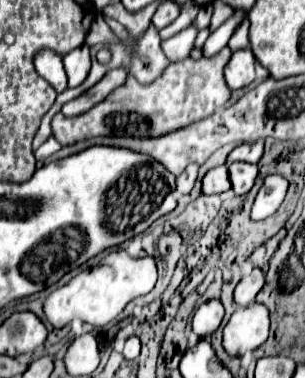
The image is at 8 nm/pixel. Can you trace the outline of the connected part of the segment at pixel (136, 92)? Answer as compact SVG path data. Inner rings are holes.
M223 47L209 59L201 57L197 61L183 59L171 63L169 71L165 71L151 85L141 85L133 75L129 75L121 87L111 91L111 95L107 95L107 99L97 103L91 111L77 117L65 117L63 113L57 113L51 121L52 135L61 145L73 145L97 135L157 137L179 127L187 127L187 123L205 119L229 101L231 91L223 79L223 69L229 57L231 49Z

